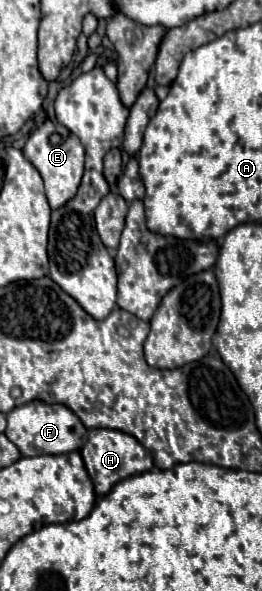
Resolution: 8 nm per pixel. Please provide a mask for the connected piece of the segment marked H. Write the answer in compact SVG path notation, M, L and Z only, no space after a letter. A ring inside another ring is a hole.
M90 429L86 445L81 449L81 455L88 474L94 480L96 495L106 495L122 479L154 469L150 451L146 451L136 441L136 437L114 429Z

